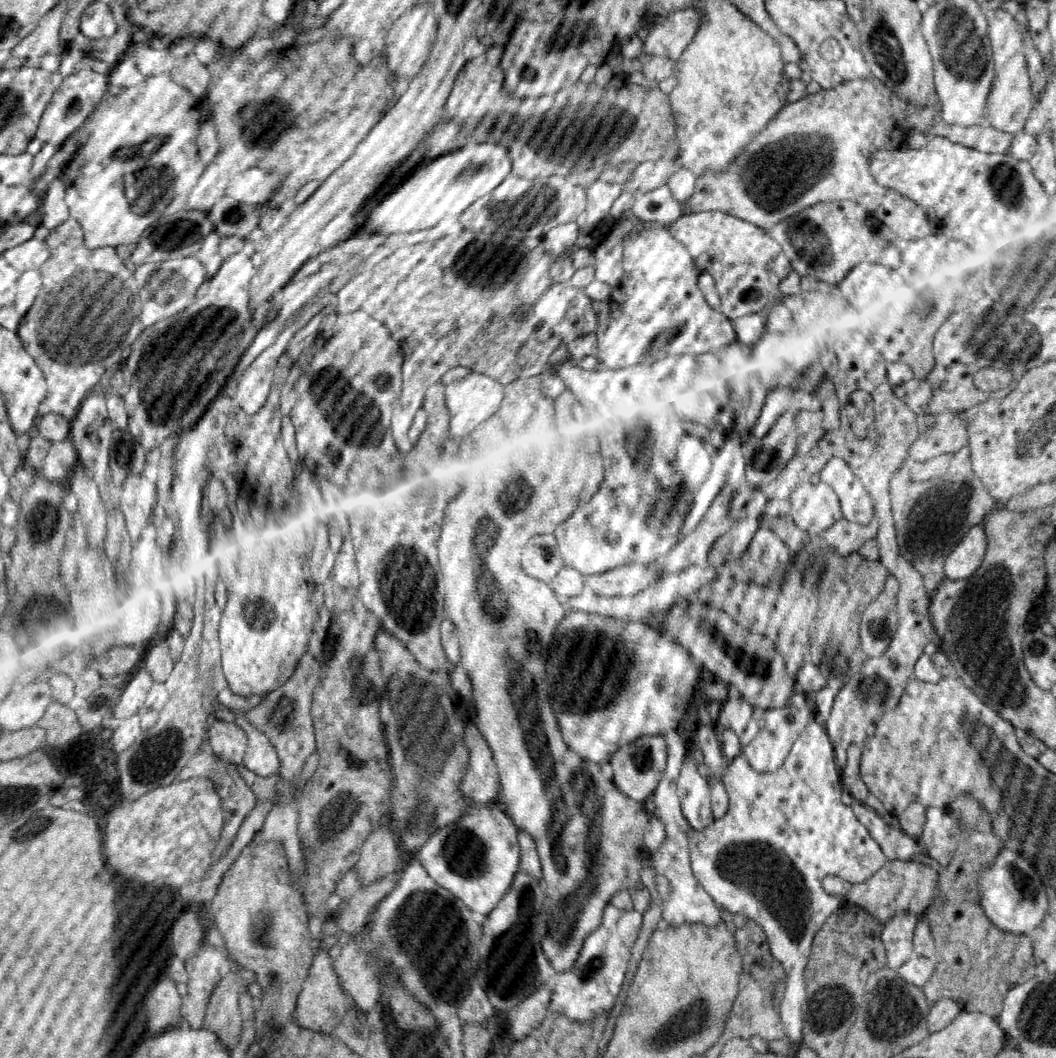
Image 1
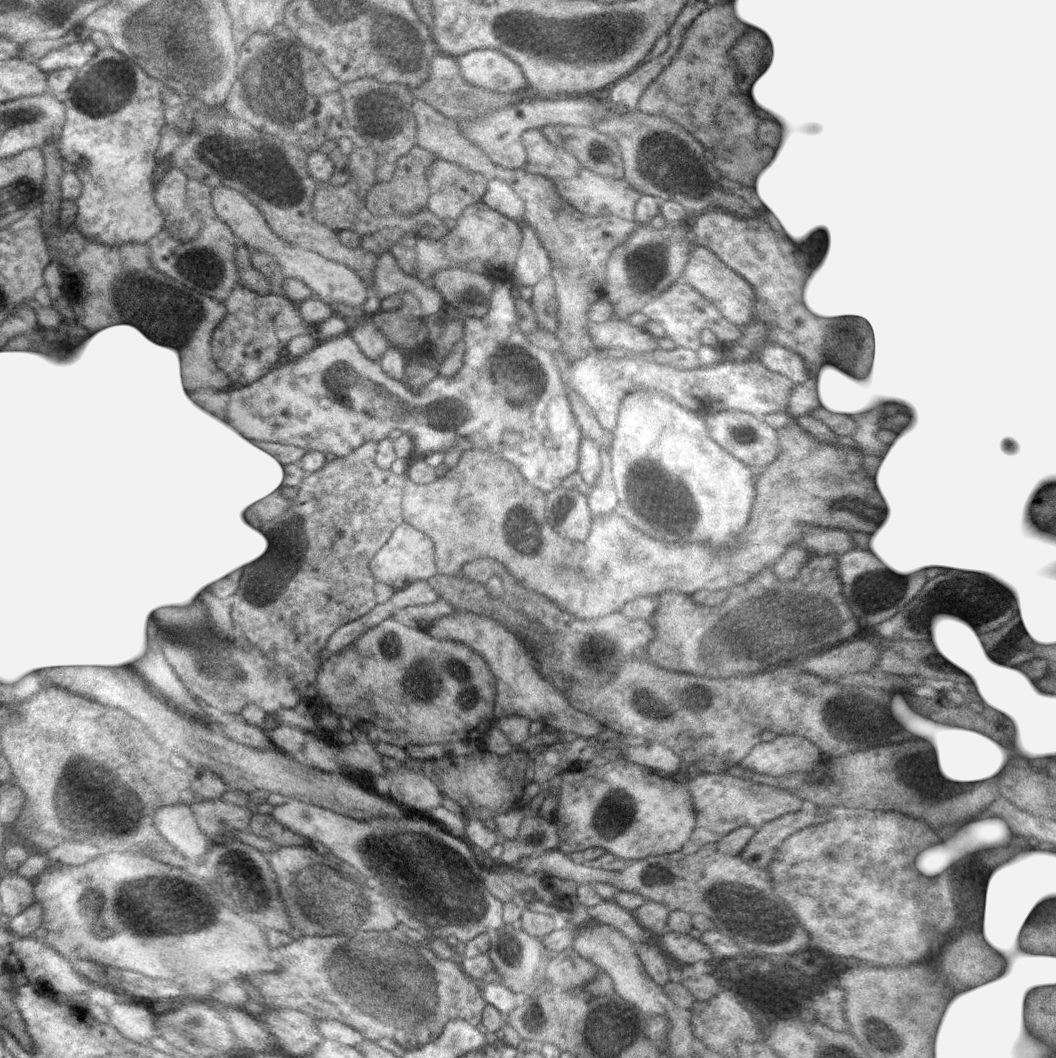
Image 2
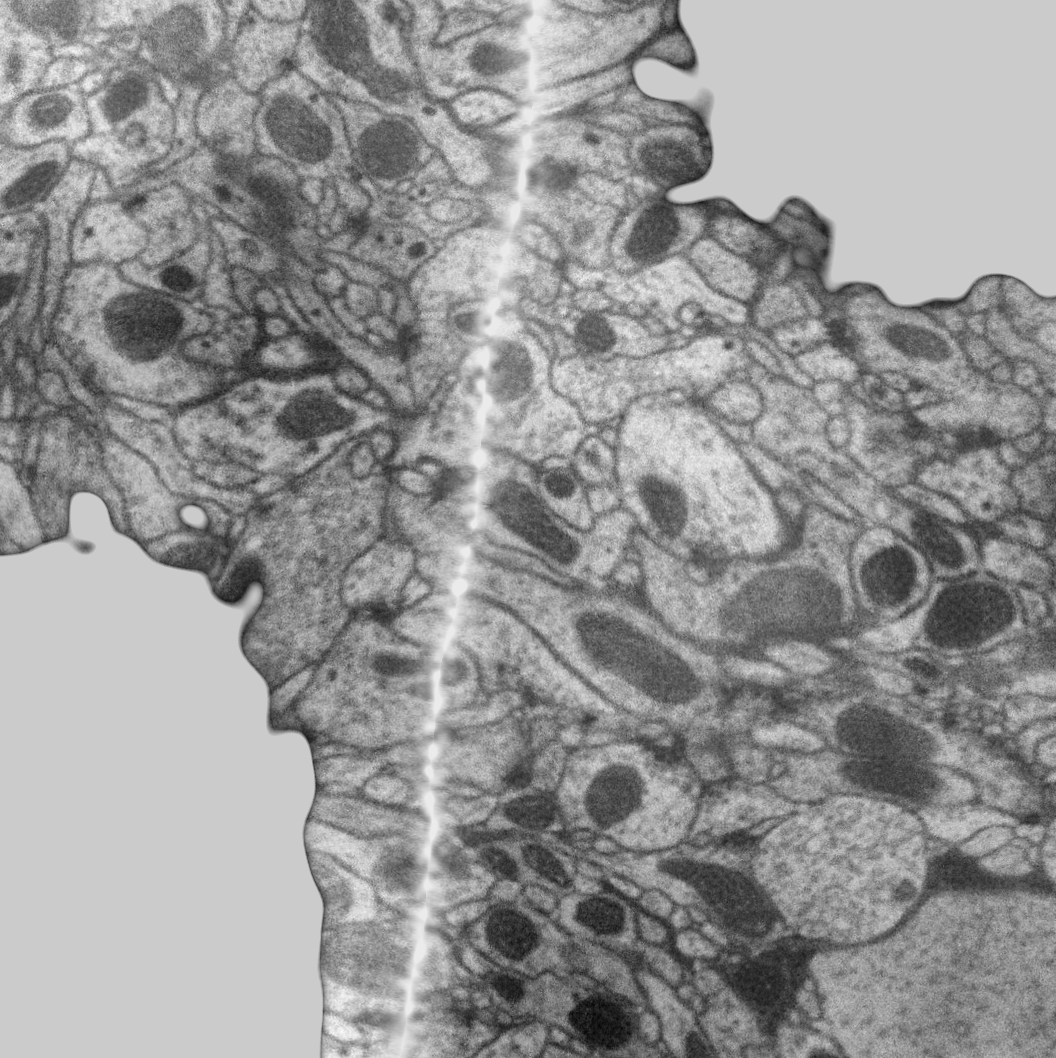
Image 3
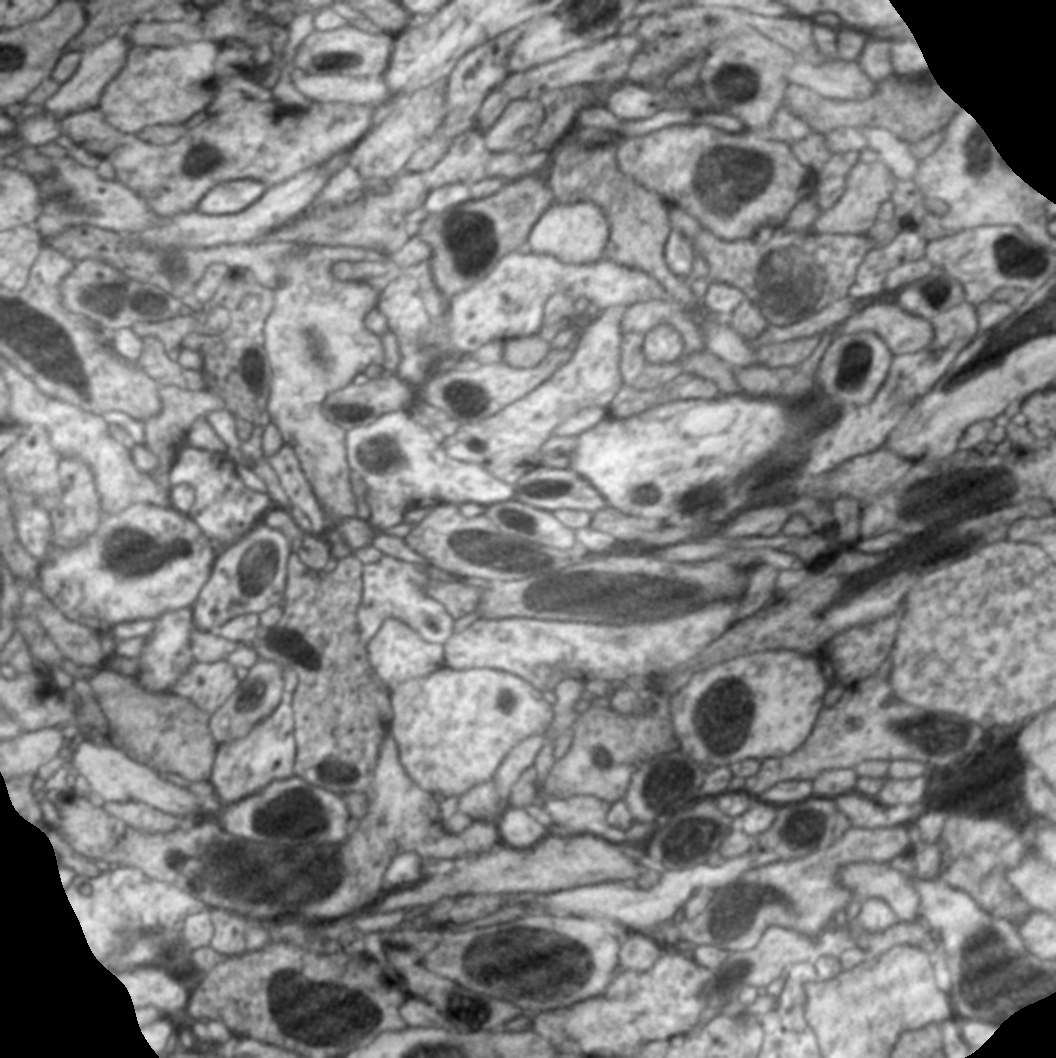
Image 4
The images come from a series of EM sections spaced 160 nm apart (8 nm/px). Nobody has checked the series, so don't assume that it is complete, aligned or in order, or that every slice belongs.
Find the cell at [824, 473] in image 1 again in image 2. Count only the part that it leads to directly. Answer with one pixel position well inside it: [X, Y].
[453, 188]

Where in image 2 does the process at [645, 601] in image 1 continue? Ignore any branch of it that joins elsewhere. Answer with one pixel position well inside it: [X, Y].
[603, 497]

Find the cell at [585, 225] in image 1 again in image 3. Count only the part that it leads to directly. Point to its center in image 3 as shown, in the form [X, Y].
[152, 511]

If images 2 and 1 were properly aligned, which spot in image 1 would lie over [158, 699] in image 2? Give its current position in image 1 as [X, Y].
[378, 163]

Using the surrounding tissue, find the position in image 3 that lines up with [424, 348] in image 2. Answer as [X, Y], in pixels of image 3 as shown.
[413, 363]

